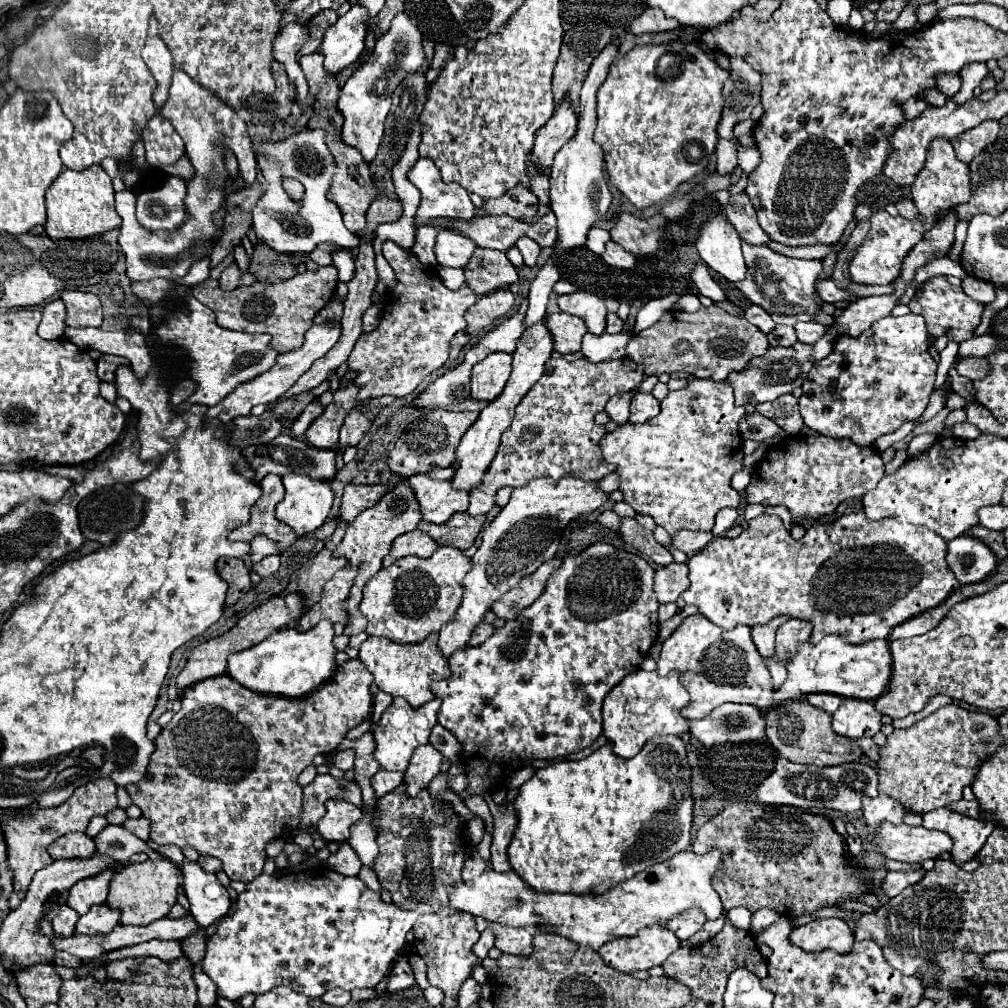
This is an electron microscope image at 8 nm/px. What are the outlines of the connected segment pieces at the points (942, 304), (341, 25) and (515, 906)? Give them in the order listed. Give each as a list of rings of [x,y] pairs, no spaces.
[[[932,277],[926,283],[922,283],[922,293],[916,295],[908,305],[910,305],[912,313],[918,313],[918,315],[922,315],[926,319],[926,327],[928,327],[928,333],[932,337],[946,335],[950,341],[958,341],[958,343],[972,337],[974,329],[980,323],[982,311],[984,311],[982,303],[970,299],[962,291],[962,287],[950,285],[944,277]]]
[[[356,3],[346,15],[328,27],[320,53],[324,55],[324,67],[330,73],[338,73],[364,53],[366,35],[370,31],[368,21],[370,13],[364,5]]]
[[[490,871],[490,873],[482,873],[478,877],[478,883],[456,885],[456,907],[460,911],[470,913],[470,915],[484,917],[492,923],[496,921],[496,923],[502,923],[502,925],[530,929],[530,927],[536,927],[536,913],[522,909],[522,905],[528,903],[530,899],[534,899],[536,895],[538,893],[532,887],[528,887],[514,871],[508,871],[508,873]]]

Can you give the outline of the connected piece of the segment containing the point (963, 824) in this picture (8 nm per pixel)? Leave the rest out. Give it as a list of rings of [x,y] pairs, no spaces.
[[[950,807],[928,811],[922,817],[924,817],[922,825],[926,829],[940,829],[954,839],[952,859],[958,865],[962,865],[964,861],[970,861],[976,855],[976,851],[982,849],[988,835],[996,827],[992,821],[970,819],[968,815],[960,815],[958,811],[952,811]]]

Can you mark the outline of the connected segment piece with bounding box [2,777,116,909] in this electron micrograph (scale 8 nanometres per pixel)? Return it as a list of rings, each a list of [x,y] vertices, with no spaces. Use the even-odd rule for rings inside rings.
[[[100,777],[86,787],[80,787],[72,793],[72,797],[54,809],[38,809],[36,805],[24,809],[28,815],[26,819],[4,819],[4,839],[8,845],[8,867],[14,873],[14,891],[10,895],[10,909],[16,909],[20,901],[24,899],[24,887],[30,885],[34,873],[38,869],[44,869],[52,863],[52,857],[48,855],[48,847],[54,843],[56,837],[62,837],[66,833],[86,833],[86,827],[92,817],[96,815],[108,815],[112,809],[116,809],[116,785],[112,779]]]

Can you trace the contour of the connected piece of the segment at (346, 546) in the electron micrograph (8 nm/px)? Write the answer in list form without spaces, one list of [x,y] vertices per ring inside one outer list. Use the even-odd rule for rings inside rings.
[[[400,481],[374,507],[364,509],[352,523],[348,523],[344,539],[332,551],[336,557],[346,557],[348,565],[358,567],[358,575],[356,575],[354,585],[350,589],[350,597],[344,601],[344,607],[346,607],[346,613],[348,613],[348,625],[344,629],[346,635],[358,635],[366,629],[366,619],[360,615],[360,609],[358,609],[358,603],[362,599],[362,587],[382,569],[382,557],[388,555],[392,541],[398,535],[416,529],[420,519],[422,519],[422,513],[420,513],[420,507],[418,507],[418,501],[416,501],[412,489],[408,487],[406,481]]]

